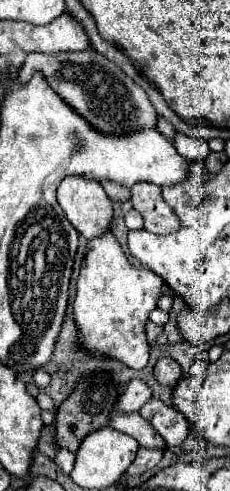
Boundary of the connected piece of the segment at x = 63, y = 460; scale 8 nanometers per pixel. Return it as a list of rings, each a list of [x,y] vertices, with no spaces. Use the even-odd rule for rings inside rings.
[[[59,450],[57,456],[55,456],[55,464],[65,472],[69,474],[73,470],[73,462],[75,462],[75,454],[71,454],[69,450]]]

